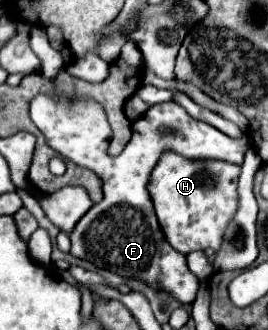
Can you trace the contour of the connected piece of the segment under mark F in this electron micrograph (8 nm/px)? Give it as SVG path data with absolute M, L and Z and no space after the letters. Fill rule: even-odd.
M37 95L31 101L31 119L47 137L49 147L53 147L61 157L93 169L103 179L105 197L75 225L71 233L71 255L123 277L137 277L155 289L165 289L181 303L193 303L199 279L189 271L185 255L177 253L165 239L147 193L147 181L161 153L167 149L189 159L223 159L241 165L245 151L251 149L249 135L243 133L243 137L231 139L213 125L193 119L181 105L157 103L149 113L133 121L133 137L125 149L117 157L109 157L107 115L105 109L89 97ZM163 127L167 127L167 133L161 133Z

